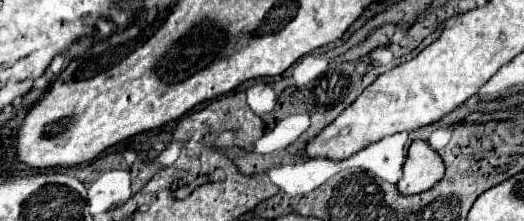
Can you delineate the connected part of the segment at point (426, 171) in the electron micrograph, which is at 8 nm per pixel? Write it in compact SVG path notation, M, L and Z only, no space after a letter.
M414 140L404 162L404 174L398 182L398 190L402 194L418 194L432 188L442 180L442 176L444 162L438 152L434 152L428 142Z

